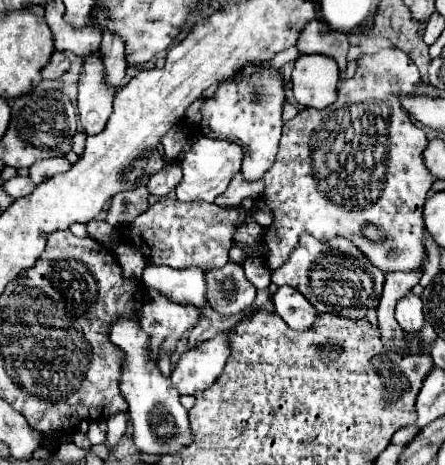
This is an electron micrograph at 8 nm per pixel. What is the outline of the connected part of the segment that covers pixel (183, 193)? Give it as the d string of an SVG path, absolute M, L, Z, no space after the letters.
M197 136L185 144L185 148L179 154L179 162L183 177L175 188L177 199L183 202L191 200L215 202L215 198L227 190L231 178L241 170L243 148L241 144L229 140L213 140L207 136Z

